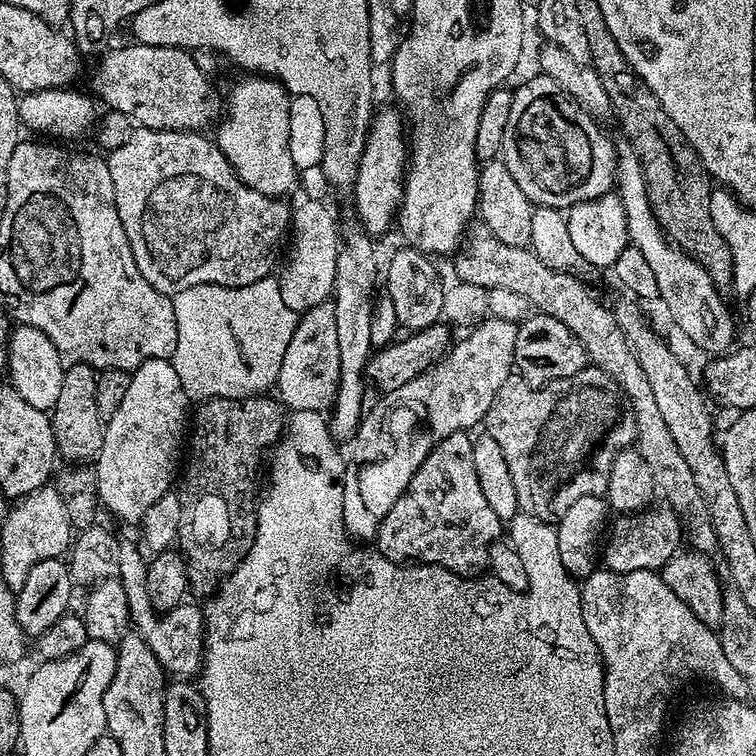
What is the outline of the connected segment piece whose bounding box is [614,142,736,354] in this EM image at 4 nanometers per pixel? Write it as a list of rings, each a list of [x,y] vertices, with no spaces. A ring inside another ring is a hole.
[[[620,142],[615,145],[614,152],[614,184],[626,214],[628,239],[631,244],[638,246],[638,250],[642,250],[646,262],[650,262],[653,267],[654,278],[658,281],[660,291],[659,299],[664,300],[673,322],[684,331],[684,336],[690,343],[697,344],[704,352],[712,352],[708,354],[727,349],[727,344],[736,336],[736,324],[732,321],[731,310],[724,305],[724,300],[720,297],[721,289],[694,257],[683,252],[668,239],[650,206],[644,171],[632,147],[627,142]]]

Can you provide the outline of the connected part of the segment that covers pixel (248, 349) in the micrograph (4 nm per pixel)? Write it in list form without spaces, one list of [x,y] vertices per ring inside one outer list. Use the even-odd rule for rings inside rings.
[[[275,275],[241,288],[213,284],[190,286],[190,290],[182,290],[172,297],[172,305],[178,326],[178,342],[170,359],[189,401],[203,402],[218,398],[241,400],[243,396],[267,393],[275,385],[282,370],[282,358],[286,358],[286,346],[290,346],[298,319],[298,314],[282,302]]]

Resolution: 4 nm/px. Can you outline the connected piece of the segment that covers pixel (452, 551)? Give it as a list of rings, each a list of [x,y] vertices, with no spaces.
[[[467,431],[450,433],[437,440],[410,478],[404,492],[382,517],[374,539],[375,551],[383,554],[387,560],[437,564],[461,574],[479,573],[476,571],[487,562],[492,543],[502,536],[502,522],[498,514],[490,510],[482,495],[482,486],[478,486],[478,474],[474,474],[472,442],[473,437]]]

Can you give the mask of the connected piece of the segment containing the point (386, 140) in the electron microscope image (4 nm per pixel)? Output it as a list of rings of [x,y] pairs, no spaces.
[[[384,108],[375,113],[372,125],[364,141],[362,158],[358,162],[356,181],[352,183],[350,195],[356,199],[355,219],[359,220],[365,232],[377,234],[393,227],[404,198],[404,177],[406,175],[406,120],[399,111]]]

